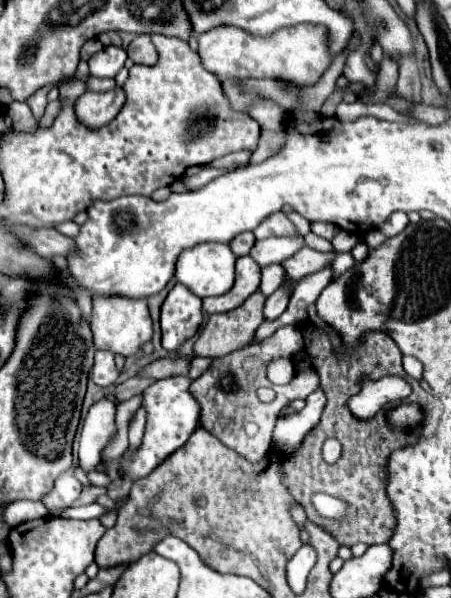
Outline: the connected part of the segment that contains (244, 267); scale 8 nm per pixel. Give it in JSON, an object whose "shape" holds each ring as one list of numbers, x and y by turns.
{"shape":[[240,257,236,261,236,281,234,287,218,297,206,297,204,299,204,311,208,315,212,313,226,313,236,307,240,307,252,293,256,293,260,287,260,265,252,257]]}

